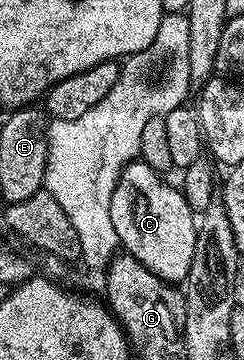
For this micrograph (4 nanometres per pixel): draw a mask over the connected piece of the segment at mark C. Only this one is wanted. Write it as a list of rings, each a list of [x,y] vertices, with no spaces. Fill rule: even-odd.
[[[134,160],[121,169],[115,192],[111,196],[111,224],[115,224],[117,241],[139,264],[165,282],[184,283],[195,256],[198,223],[195,212],[176,185],[161,182],[162,175],[146,162]]]

